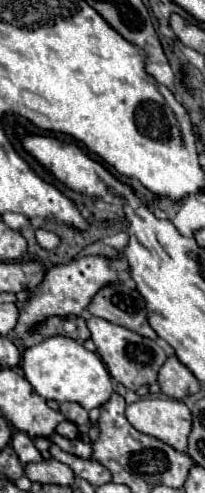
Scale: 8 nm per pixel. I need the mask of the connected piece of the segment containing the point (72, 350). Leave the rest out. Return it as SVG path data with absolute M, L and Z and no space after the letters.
M63 335L47 337L41 343L27 349L23 353L21 367L25 371L27 381L33 385L33 389L41 397L53 399L57 403L75 401L75 403L81 403L85 409L93 409L93 407L99 407L101 403L105 403L109 399L109 395L113 393L111 375L109 375L105 363L101 361L101 357L93 351L87 351L75 339L69 339Z

